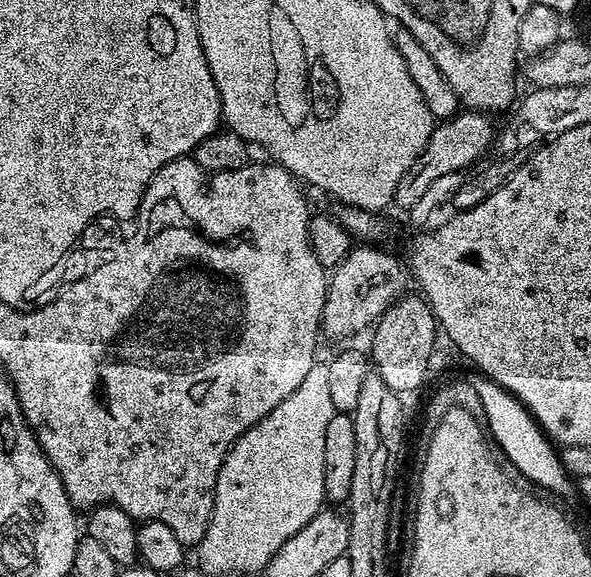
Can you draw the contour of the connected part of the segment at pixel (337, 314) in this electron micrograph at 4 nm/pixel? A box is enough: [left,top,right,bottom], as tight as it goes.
[321,247,409,337]

